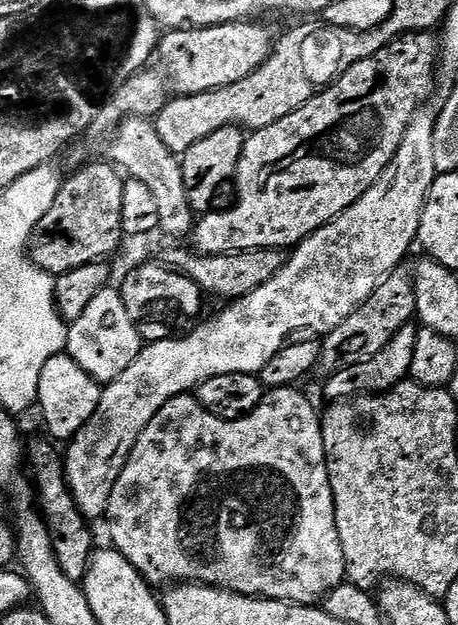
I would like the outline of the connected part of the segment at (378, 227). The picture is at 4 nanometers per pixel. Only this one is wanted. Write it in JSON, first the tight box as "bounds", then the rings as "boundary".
{"bounds":[63,104,438,520],"boundary":[[[426,104],[417,110],[395,156],[387,164],[379,180],[375,180],[375,184],[367,188],[367,192],[363,192],[363,196],[359,196],[359,200],[355,200],[355,204],[351,204],[351,208],[347,208],[338,218],[297,243],[292,253],[286,257],[283,268],[279,268],[279,272],[275,272],[275,276],[271,276],[267,284],[255,288],[255,292],[247,296],[232,299],[226,305],[229,306],[226,310],[219,311],[210,322],[203,323],[198,330],[193,330],[182,338],[170,336],[142,345],[131,368],[127,368],[123,376],[102,389],[95,416],[91,416],[91,420],[87,420],[87,424],[83,424],[83,428],[79,428],[79,432],[68,439],[69,451],[64,451],[63,454],[69,491],[86,520],[104,519],[111,492],[115,489],[115,480],[119,480],[119,472],[123,472],[143,428],[147,428],[147,424],[155,420],[163,404],[180,394],[196,391],[203,380],[211,380],[211,376],[260,375],[264,366],[290,339],[300,335],[297,334],[300,330],[314,330],[318,336],[324,336],[339,328],[339,324],[343,324],[343,320],[347,320],[347,316],[351,316],[351,312],[355,312],[355,308],[362,306],[367,296],[375,292],[378,284],[404,263],[401,261],[417,242],[419,220],[423,216],[425,201],[431,184],[438,176],[435,168],[435,124],[438,113],[438,107],[433,107],[433,104]]]}

